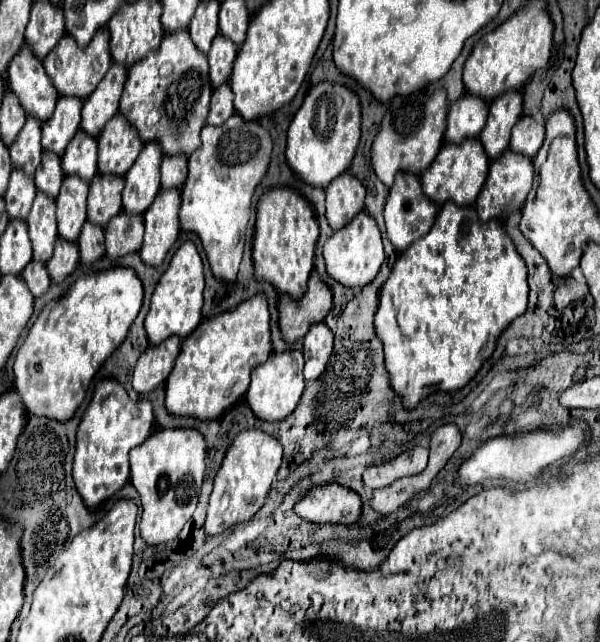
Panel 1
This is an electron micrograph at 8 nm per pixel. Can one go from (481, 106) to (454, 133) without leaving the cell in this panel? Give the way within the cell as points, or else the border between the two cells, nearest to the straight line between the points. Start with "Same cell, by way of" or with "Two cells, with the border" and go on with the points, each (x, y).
Same cell, by way of (467, 108), (463, 131)

